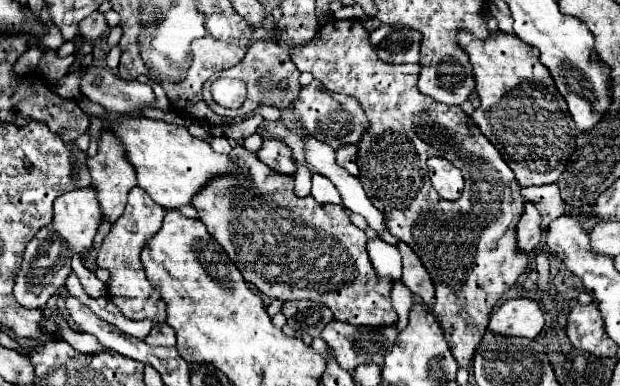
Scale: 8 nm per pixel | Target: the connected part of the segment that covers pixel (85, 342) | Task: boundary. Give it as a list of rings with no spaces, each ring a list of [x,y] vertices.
[[[64,325],[64,327],[60,327],[60,331],[62,331],[62,339],[68,339],[68,343],[74,343],[74,347],[78,349],[78,351],[82,351],[82,353],[94,353],[94,351],[108,351],[106,347],[102,347],[100,343],[96,343],[98,339],[94,339],[92,335],[88,335],[88,333],[74,333],[68,325]]]

